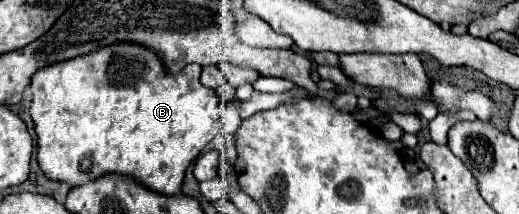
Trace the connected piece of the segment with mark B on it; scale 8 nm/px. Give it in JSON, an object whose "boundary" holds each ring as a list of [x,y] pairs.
{"boundary":[[[138,45],[104,47],[100,53],[40,69],[32,77],[34,99],[30,117],[38,137],[38,165],[42,173],[72,187],[116,173],[128,175],[160,195],[176,195],[188,165],[220,133],[220,111],[224,105],[212,89],[200,83],[200,71],[198,65],[186,65],[178,73],[168,75],[158,55]]]}

